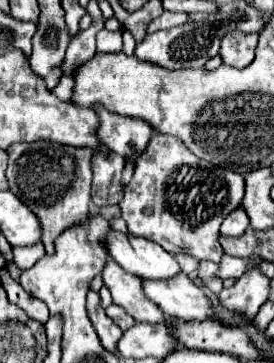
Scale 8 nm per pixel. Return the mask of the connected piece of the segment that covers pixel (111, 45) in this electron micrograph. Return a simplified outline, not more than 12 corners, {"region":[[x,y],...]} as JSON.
{"region":[[122,32],[96,34],[98,54],[122,52]]}

